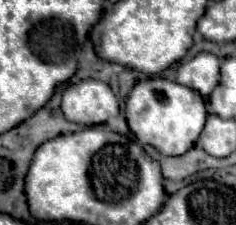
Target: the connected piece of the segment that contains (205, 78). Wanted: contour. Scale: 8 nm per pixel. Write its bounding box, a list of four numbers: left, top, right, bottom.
[176,52,220,98]

